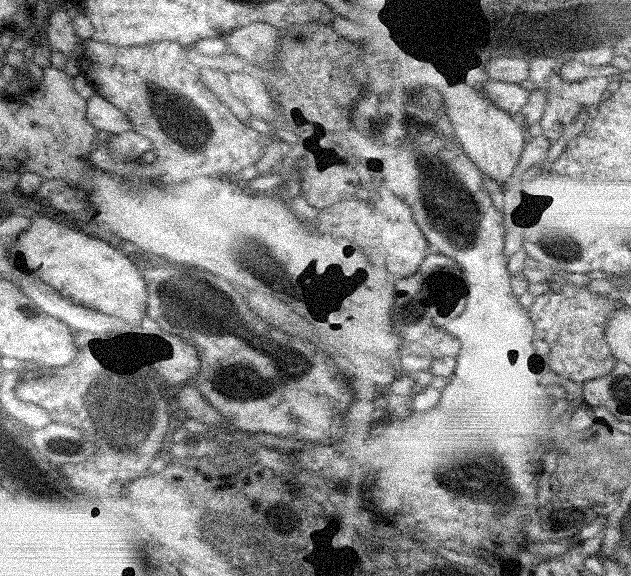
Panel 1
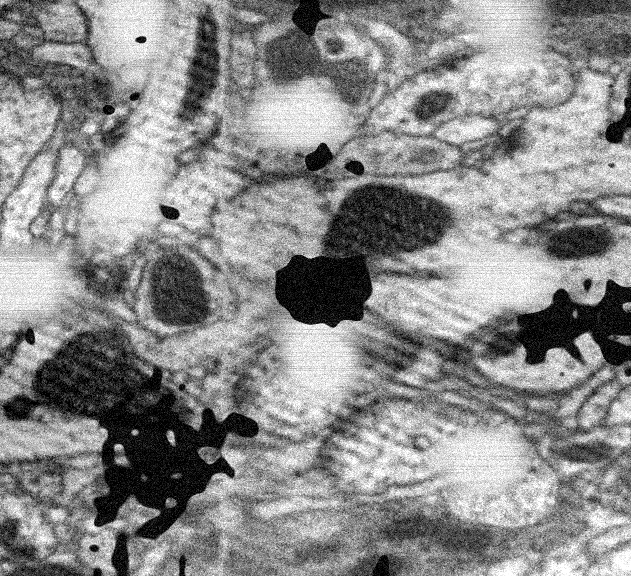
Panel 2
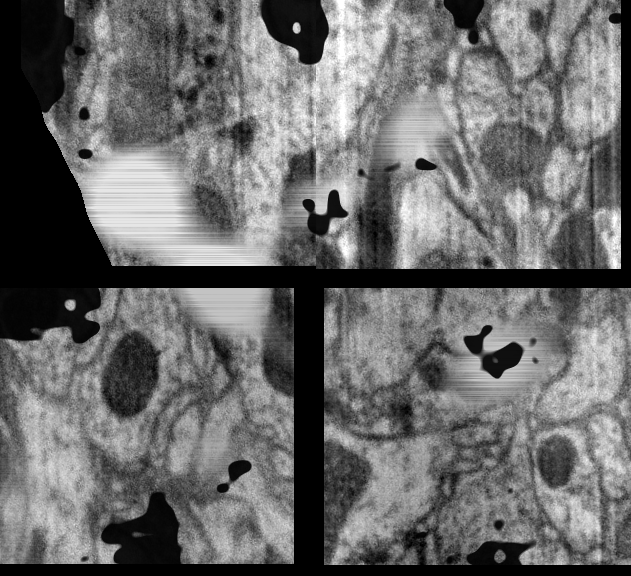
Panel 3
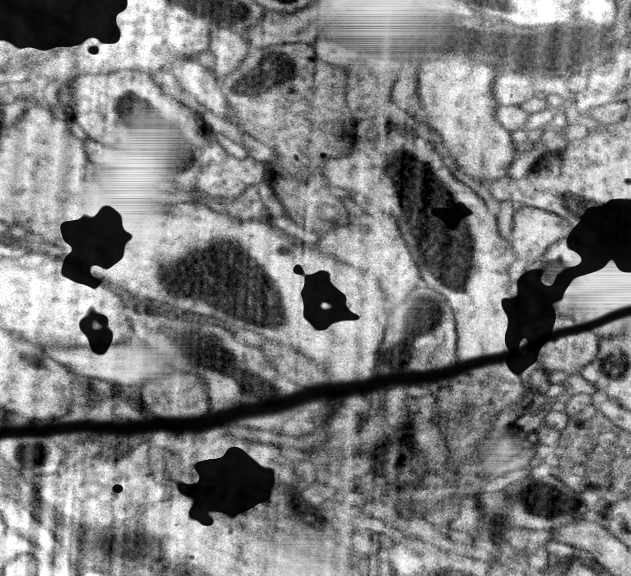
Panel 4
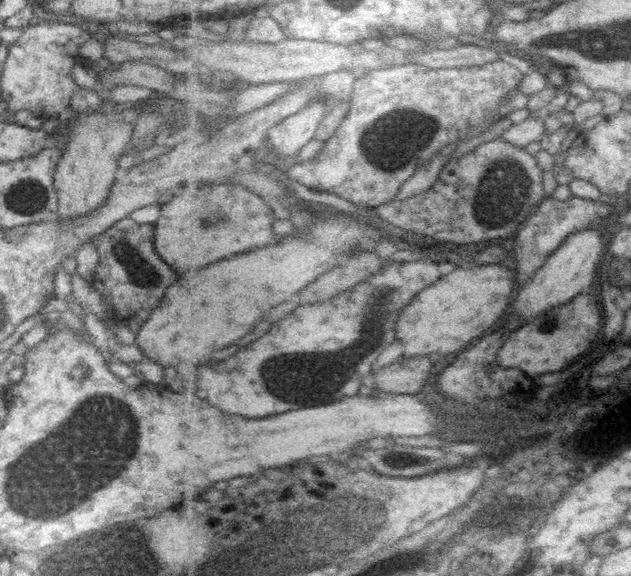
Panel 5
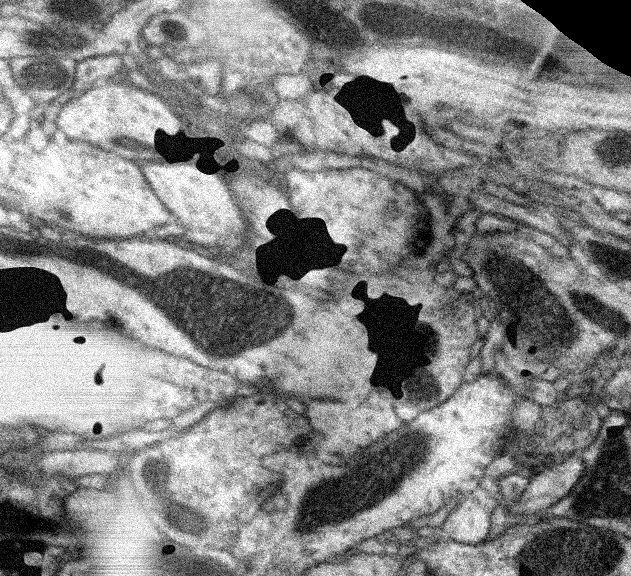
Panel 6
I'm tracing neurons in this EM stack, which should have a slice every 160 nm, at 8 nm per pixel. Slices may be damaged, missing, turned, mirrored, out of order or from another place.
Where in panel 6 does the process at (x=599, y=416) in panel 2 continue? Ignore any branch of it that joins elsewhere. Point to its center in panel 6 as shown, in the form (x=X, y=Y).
(x=87, y=70)

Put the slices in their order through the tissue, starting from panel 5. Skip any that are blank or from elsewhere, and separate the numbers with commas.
5, 3, 1, 4, 6, 2

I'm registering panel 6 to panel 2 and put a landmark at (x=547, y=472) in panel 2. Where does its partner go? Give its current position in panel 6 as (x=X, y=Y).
(x=190, y=20)

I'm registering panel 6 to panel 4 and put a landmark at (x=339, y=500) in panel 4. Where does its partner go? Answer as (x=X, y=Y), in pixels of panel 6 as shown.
(x=471, y=165)

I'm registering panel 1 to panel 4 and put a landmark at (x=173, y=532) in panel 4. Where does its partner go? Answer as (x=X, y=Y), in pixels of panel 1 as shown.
(x=178, y=526)

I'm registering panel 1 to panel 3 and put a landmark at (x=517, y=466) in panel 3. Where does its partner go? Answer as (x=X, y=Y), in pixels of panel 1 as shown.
(x=538, y=274)

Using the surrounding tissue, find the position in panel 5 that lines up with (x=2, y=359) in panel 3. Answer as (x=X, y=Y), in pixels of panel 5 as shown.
(x=461, y=247)

